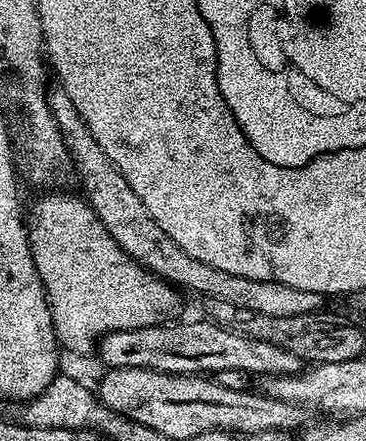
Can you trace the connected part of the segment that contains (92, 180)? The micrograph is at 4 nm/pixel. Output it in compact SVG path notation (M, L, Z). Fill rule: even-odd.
M57 84L51 85L48 90L48 101L58 130L62 133L62 142L66 145L68 162L74 165L74 174L82 185L86 203L104 224L112 240L116 240L120 249L128 256L132 256L132 260L139 262L147 272L155 274L175 288L191 290L199 299L211 297L215 300L224 300L233 307L260 312L261 315L304 316L323 309L323 295L316 292L304 292L304 288L292 288L279 282L232 276L232 272L212 268L212 264L204 264L204 260L188 256L188 252L184 252L184 248L180 248L180 244L176 244L176 240L172 240L172 236L168 236L168 232L164 232L164 228L156 224L148 208L144 208L140 196L132 192L128 180L124 180L122 173L111 164L104 148L96 144L96 139L93 138L92 132L88 132L80 112L76 112L76 104L72 104L68 92L64 92Z

